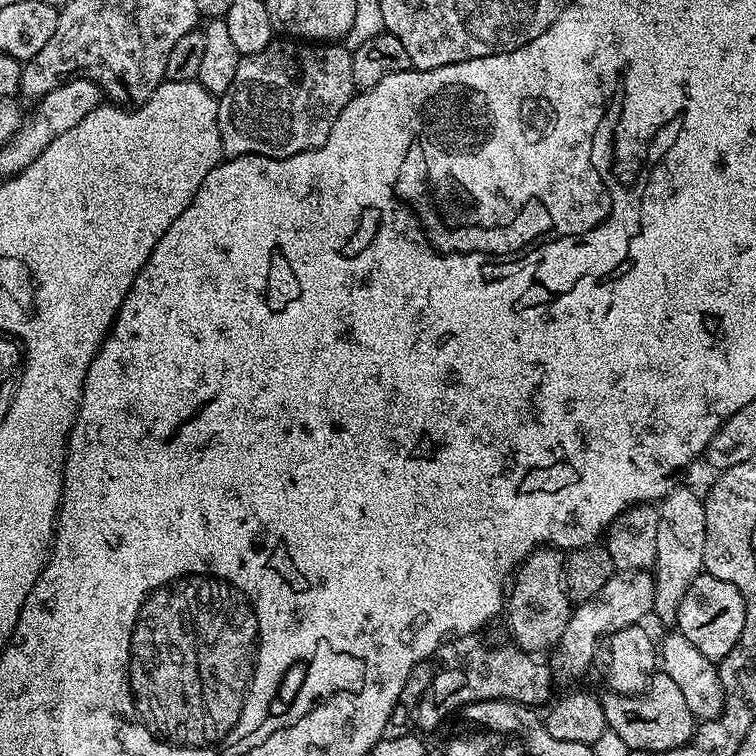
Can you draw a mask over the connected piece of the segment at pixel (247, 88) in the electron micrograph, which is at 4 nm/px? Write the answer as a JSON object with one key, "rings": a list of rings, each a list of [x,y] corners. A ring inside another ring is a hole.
{"rings":[[[276,38],[271,44],[253,56],[241,56],[238,62],[238,70],[234,73],[234,82],[230,82],[230,90],[226,90],[219,97],[218,106],[218,134],[222,138],[225,157],[234,156],[273,156],[274,158],[286,158],[299,152],[305,152],[311,148],[322,146],[326,138],[330,138],[330,130],[334,122],[338,122],[338,114],[342,114],[345,106],[352,101],[357,91],[354,82],[354,70],[352,69],[352,53],[340,42],[301,42],[296,38]]]}

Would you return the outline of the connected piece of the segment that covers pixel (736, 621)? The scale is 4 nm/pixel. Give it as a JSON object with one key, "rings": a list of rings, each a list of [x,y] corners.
{"rings":[[[702,574],[690,582],[690,590],[686,590],[682,606],[678,606],[675,627],[706,659],[719,662],[734,650],[738,634],[742,634],[742,622],[746,622],[746,606],[742,594],[738,594],[738,586]]]}

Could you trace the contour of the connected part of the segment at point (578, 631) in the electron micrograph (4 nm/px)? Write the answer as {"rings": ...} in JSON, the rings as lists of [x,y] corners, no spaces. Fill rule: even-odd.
{"rings":[[[645,570],[635,574],[613,574],[598,590],[593,600],[579,601],[572,609],[570,622],[566,622],[566,630],[554,650],[556,658],[553,662],[555,675],[560,679],[580,676],[591,664],[598,660],[601,643],[614,632],[623,628],[631,628],[641,623],[644,615],[649,615],[654,606],[656,582],[651,571]]]}

